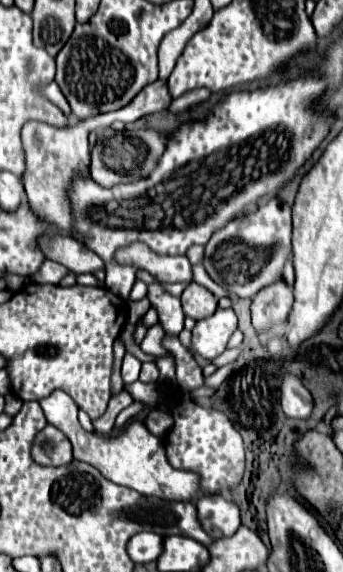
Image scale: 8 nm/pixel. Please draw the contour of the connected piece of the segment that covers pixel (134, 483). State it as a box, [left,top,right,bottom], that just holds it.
[38,389,200,501]

